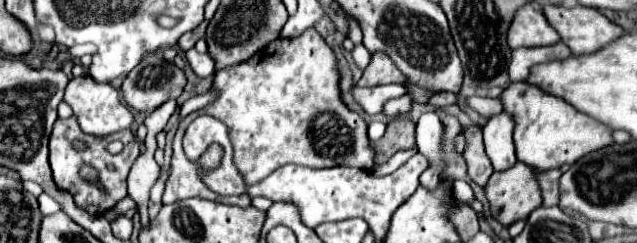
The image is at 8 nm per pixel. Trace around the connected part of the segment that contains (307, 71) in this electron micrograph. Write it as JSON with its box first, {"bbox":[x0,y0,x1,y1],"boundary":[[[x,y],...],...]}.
{"bbox":[162,28,374,208],"boundary":[[[314,28],[304,30],[296,38],[278,38],[274,42],[270,42],[266,48],[262,48],[258,54],[254,54],[254,58],[250,58],[238,66],[230,66],[226,70],[216,72],[212,86],[220,90],[220,98],[214,104],[186,116],[174,136],[172,174],[166,182],[162,204],[172,204],[180,198],[198,196],[198,198],[232,204],[232,206],[242,206],[242,208],[250,206],[250,198],[242,198],[242,194],[222,198],[222,196],[206,190],[206,186],[202,186],[202,182],[198,178],[198,168],[192,162],[186,162],[186,156],[182,154],[182,136],[184,136],[188,124],[192,120],[196,120],[196,116],[202,116],[202,114],[208,114],[226,124],[228,136],[230,136],[230,142],[234,148],[234,164],[248,186],[252,186],[256,180],[266,178],[270,172],[274,172],[282,164],[302,164],[302,166],[310,166],[310,168],[354,166],[360,170],[370,170],[374,166],[374,150],[370,150],[370,144],[368,144],[366,122],[356,112],[348,110],[342,104],[340,90],[338,90],[338,70],[336,70],[334,52],[328,48],[324,38]]]}

